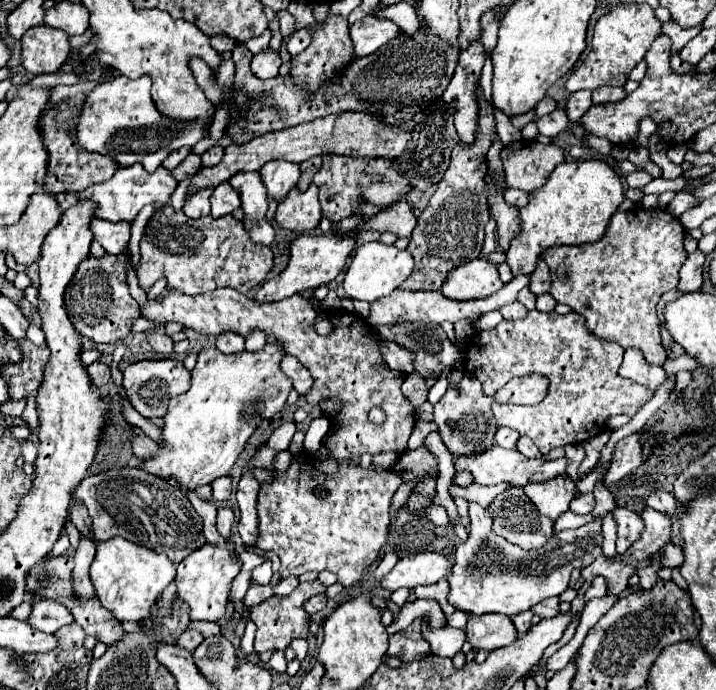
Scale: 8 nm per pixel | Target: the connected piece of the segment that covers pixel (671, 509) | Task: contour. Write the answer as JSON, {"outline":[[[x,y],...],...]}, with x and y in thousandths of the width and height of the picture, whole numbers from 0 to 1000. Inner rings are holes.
{"outline":[[[916,712],[913,717],[905,720],[905,735],[927,743],[930,749],[939,749],[944,743],[944,723],[939,714],[930,712]]]}

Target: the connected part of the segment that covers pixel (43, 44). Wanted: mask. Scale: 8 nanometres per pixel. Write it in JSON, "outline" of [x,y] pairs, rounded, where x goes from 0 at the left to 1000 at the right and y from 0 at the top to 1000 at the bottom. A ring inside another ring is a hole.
{"outline":[[[50,36],[31,54],[31,94],[45,109],[78,106],[98,83],[98,59],[87,42]]]}

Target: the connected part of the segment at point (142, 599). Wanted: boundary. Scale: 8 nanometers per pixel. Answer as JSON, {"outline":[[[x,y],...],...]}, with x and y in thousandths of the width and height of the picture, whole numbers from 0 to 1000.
{"outline":[[[101,720],[98,729],[98,755],[106,761],[115,778],[123,778],[134,784],[134,807],[126,822],[126,839],[134,854],[134,865],[140,874],[168,900],[187,900],[201,903],[207,894],[212,894],[212,880],[223,868],[223,859],[243,842],[246,822],[232,804],[212,801],[209,796],[201,796],[198,790],[173,784],[173,778],[159,778],[151,784],[137,784],[123,761],[123,743],[112,726]]]}

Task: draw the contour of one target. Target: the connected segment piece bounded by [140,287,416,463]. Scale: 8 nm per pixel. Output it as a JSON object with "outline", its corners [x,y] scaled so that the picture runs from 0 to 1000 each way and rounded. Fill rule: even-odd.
{"outline":[[[318,416],[302,419],[296,425],[282,425],[282,428],[257,428],[249,422],[229,422],[221,436],[207,436],[196,451],[198,451],[198,459],[212,462],[218,468],[229,471],[235,465],[249,465],[257,474],[271,477],[274,483],[282,483],[282,486],[307,488],[313,483],[332,483],[344,491],[355,480],[369,480],[377,494],[391,497],[397,503],[397,512],[413,517],[439,546],[439,558],[425,575],[433,590],[447,590],[450,599],[461,607],[461,625],[450,636],[450,645],[469,668],[475,668],[475,671],[494,668],[494,665],[506,662],[508,657],[522,662],[522,659],[539,657],[539,654],[553,654],[553,657],[567,654],[570,636],[573,636],[578,616],[581,616],[581,593],[575,590],[575,584],[564,575],[564,570],[559,564],[567,543],[545,535],[536,526],[536,520],[531,517],[531,491],[525,488],[525,483],[520,483],[517,474],[511,474],[517,468],[508,459],[503,459],[497,454],[480,454],[480,451],[455,451],[453,457],[458,465],[464,465],[466,474],[458,486],[444,486],[441,474],[439,474],[441,459],[444,459],[441,448],[433,439],[433,433],[427,433],[425,428],[408,428],[408,430],[388,436],[388,439],[360,442],[352,433],[346,433],[344,428],[332,425],[330,419],[318,419]],[[522,587],[531,587],[539,596],[542,607],[536,616],[520,616],[514,610],[514,593],[520,593]]]}

